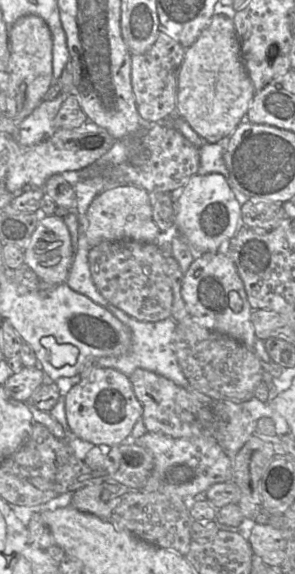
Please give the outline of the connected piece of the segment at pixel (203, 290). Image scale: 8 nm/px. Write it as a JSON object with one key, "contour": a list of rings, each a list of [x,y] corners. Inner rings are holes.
{"contour":[[[225,249],[217,252],[206,252],[201,255],[195,256],[189,269],[183,275],[182,298],[186,304],[189,316],[200,326],[227,335],[250,349],[254,349],[255,345],[255,332],[251,322],[251,307],[245,292],[243,282],[237,272],[236,266],[231,257],[226,253]],[[236,291],[241,299],[241,308],[238,312],[234,311],[229,304],[229,293]]]}

